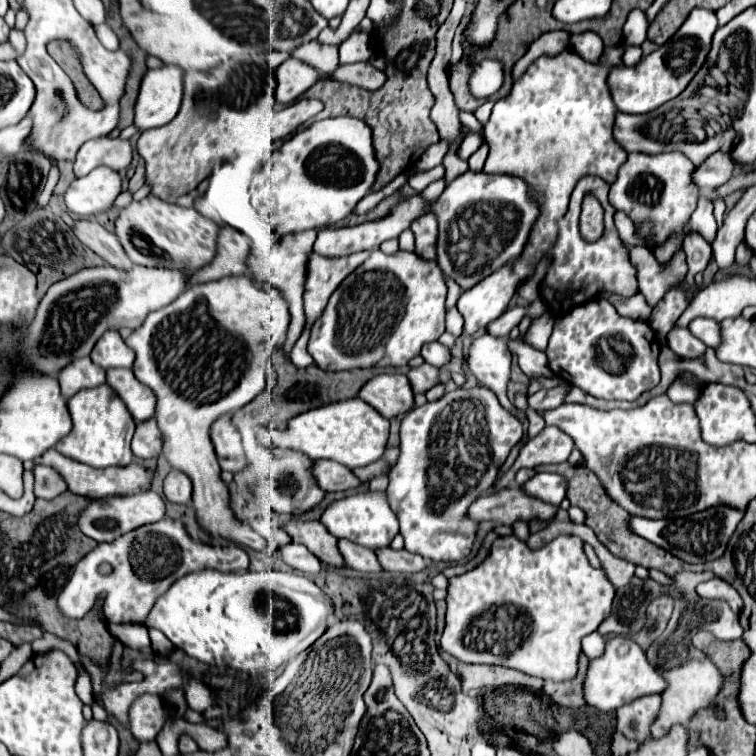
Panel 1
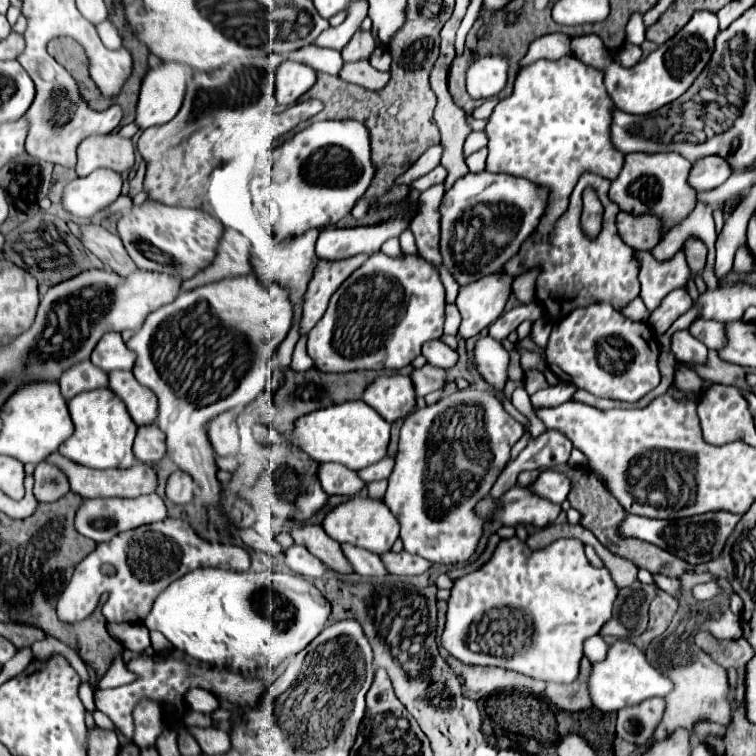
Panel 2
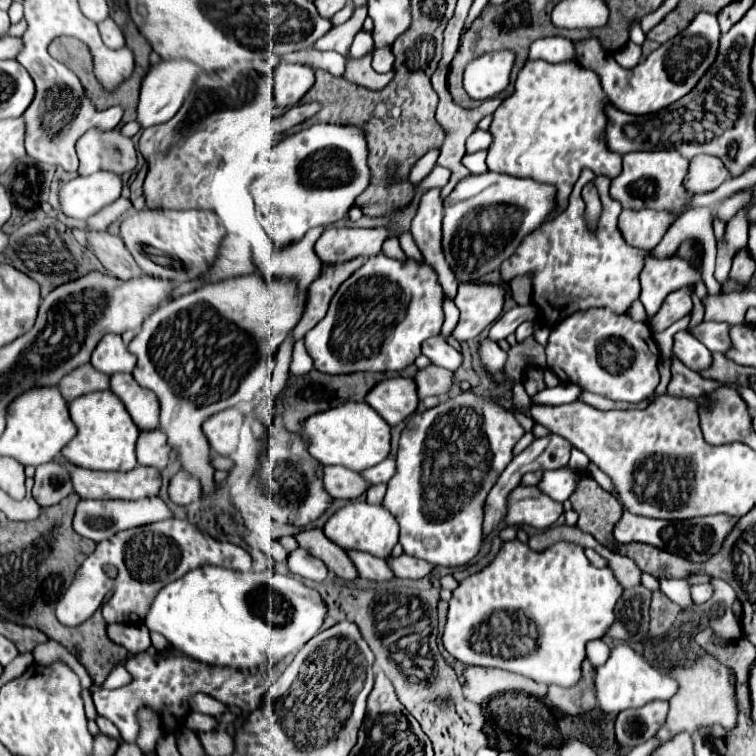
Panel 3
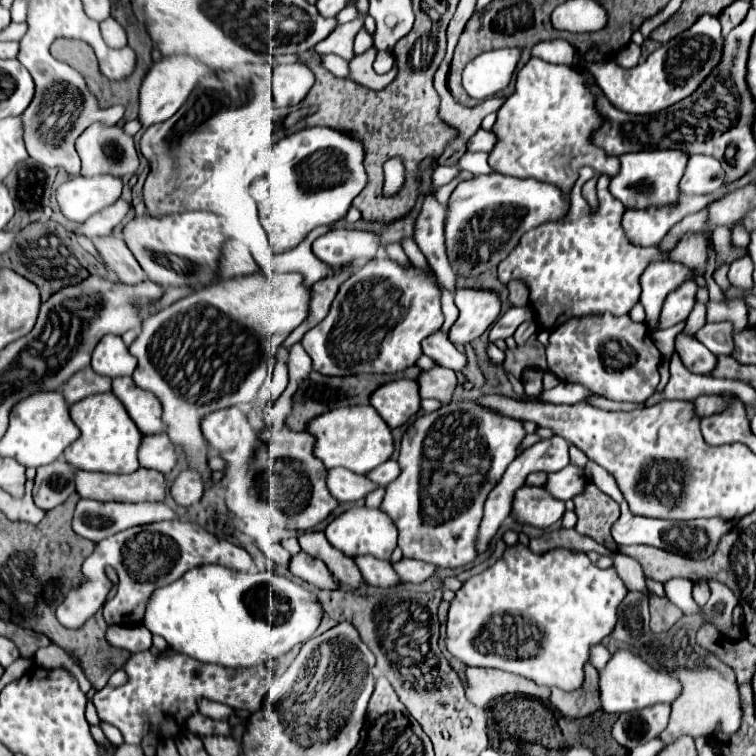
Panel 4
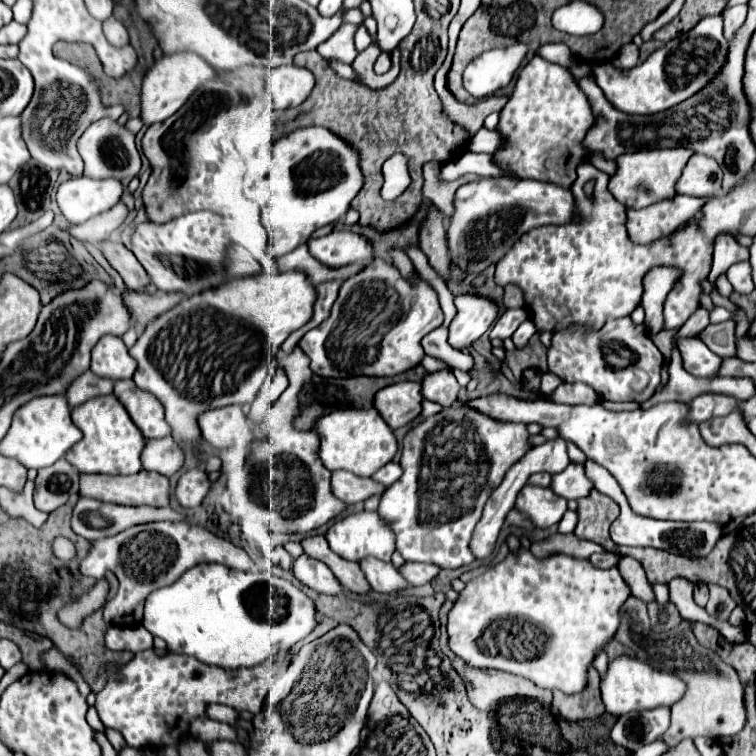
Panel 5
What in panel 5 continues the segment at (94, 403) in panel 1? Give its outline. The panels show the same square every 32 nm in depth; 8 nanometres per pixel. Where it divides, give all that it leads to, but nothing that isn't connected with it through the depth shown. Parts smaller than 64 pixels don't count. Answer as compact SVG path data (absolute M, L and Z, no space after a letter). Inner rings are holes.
M94 398L94 402L86 402L82 410L72 410L74 424L82 430L84 438L78 446L68 450L66 460L82 474L110 474L110 476L128 476L138 474L142 470L142 450L146 446L146 438L138 430L138 426L128 416L126 408L118 402L118 398Z

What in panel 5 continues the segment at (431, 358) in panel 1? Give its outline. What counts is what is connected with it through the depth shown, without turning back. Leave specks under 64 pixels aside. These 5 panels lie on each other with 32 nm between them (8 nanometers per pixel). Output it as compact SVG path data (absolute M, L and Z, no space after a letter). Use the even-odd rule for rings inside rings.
M440 326L436 330L432 330L430 334L426 334L422 338L422 348L428 356L440 358L444 362L448 362L452 368L460 368L460 370L474 370L474 358L470 358L466 354L456 354L454 348L448 346L448 328Z

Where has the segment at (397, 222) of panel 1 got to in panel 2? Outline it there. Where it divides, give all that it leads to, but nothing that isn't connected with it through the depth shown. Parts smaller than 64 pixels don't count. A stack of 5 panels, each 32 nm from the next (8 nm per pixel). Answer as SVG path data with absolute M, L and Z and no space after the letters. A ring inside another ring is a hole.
M396 216L384 224L378 226L356 226L356 228L324 228L316 240L316 254L322 260L342 260L342 258L352 258L356 254L374 254L380 250L380 246L392 238L400 236L402 230L408 228L408 218L406 216Z

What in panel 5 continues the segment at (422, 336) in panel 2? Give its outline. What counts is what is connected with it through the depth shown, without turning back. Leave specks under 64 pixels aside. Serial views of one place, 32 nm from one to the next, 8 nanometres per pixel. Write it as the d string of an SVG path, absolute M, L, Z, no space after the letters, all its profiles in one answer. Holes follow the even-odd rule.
M374 260L372 266L364 268L356 276L348 278L340 286L340 294L332 306L332 314L322 326L310 330L302 340L300 348L310 358L310 368L322 378L352 378L352 376L396 376L422 362L426 356L420 340L444 322L442 308L436 292L416 274L412 282L404 280L394 264L386 260Z

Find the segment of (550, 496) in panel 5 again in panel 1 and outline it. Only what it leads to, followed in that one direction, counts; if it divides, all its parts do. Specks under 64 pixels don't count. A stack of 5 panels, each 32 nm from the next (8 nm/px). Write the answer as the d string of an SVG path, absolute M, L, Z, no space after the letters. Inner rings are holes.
M508 488L500 490L498 494L484 494L482 498L478 498L478 502L474 502L474 506L470 506L470 516L476 522L490 520L506 526L512 526L518 520L548 522L556 516L556 512L558 506L526 494L522 488Z

